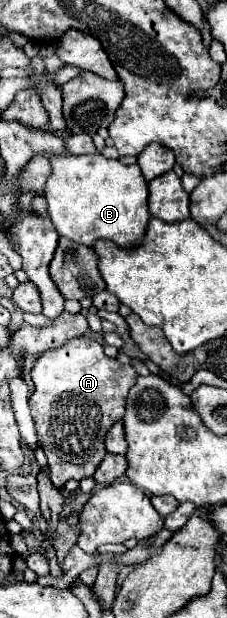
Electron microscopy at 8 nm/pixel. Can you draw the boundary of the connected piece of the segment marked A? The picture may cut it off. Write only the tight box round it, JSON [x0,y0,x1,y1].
[29,337,139,489]

